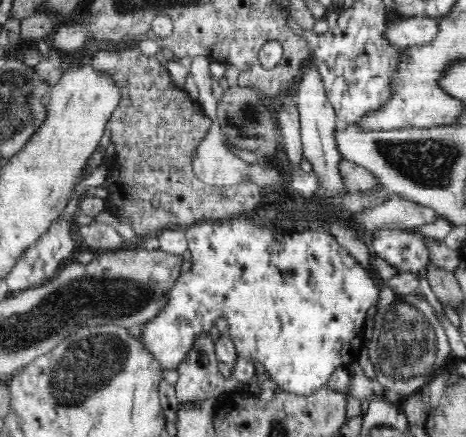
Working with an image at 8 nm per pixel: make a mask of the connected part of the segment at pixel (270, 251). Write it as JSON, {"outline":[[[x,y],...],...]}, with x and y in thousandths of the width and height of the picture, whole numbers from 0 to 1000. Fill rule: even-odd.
{"outline":[[[506,494],[491,508],[481,501],[429,508],[393,526],[410,572],[412,611],[380,634],[350,709],[309,741],[296,773],[352,844],[378,844],[412,801],[418,769],[448,755],[470,723],[487,728],[491,773],[504,783],[511,810],[532,826],[560,828],[603,895],[667,902],[702,879],[721,842],[745,840],[768,824],[783,723],[809,693],[815,664],[783,613],[706,533],[685,529],[680,535],[680,526],[657,522],[646,522],[646,535],[569,526],[534,508],[534,497],[517,503]]]}

